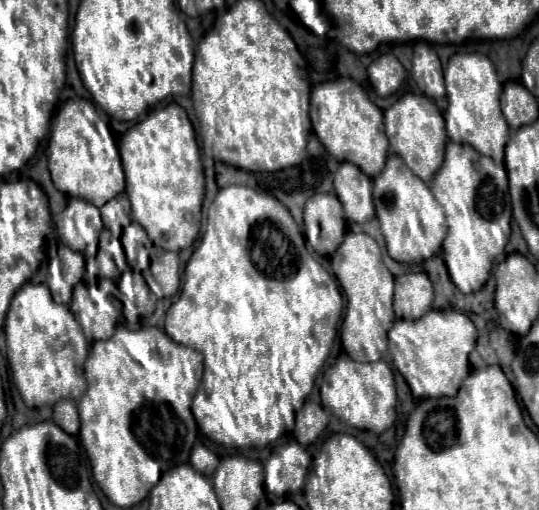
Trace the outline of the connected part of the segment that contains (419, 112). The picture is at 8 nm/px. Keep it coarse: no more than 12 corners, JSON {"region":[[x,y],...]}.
{"region":[[406,93],[384,111],[390,151],[424,183],[440,169],[444,117]]}

